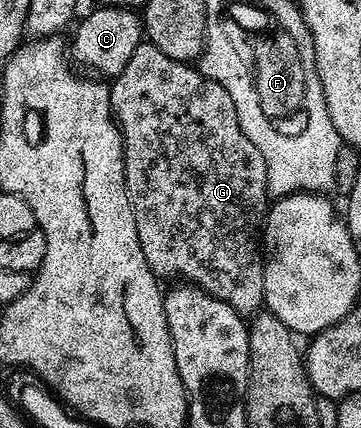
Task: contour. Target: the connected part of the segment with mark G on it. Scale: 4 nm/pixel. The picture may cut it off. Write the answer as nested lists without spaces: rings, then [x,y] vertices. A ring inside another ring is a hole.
[[[142,42],[133,51],[133,56],[121,70],[119,76],[114,77],[109,84],[111,90],[111,115],[119,126],[123,136],[123,169],[125,170],[125,186],[129,194],[129,202],[133,206],[133,218],[137,222],[137,238],[141,242],[141,250],[160,278],[179,276],[180,281],[193,284],[196,288],[205,290],[213,298],[233,306],[233,310],[240,314],[254,314],[264,307],[263,303],[263,262],[264,253],[261,251],[261,225],[264,223],[269,207],[269,193],[267,190],[267,167],[261,152],[241,130],[237,122],[237,112],[229,94],[217,82],[205,78],[198,67],[190,63],[169,58],[169,54],[161,54],[157,46],[149,42]]]

